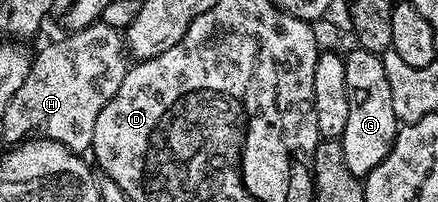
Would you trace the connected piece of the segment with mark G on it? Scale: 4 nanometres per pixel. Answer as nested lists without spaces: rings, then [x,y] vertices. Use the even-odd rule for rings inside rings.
[[[351,47],[350,53],[345,53],[344,82],[348,82],[348,126],[344,126],[342,149],[344,162],[348,170],[359,178],[365,178],[373,168],[384,162],[386,155],[392,150],[394,140],[398,137],[400,122],[396,118],[396,110],[392,110],[392,90],[388,86],[388,78],[384,74],[384,62],[377,52],[369,52],[363,48]]]

